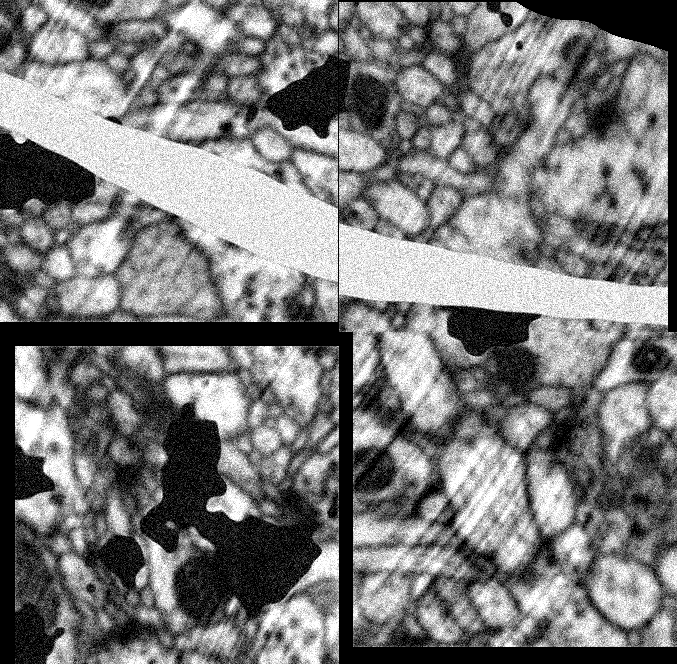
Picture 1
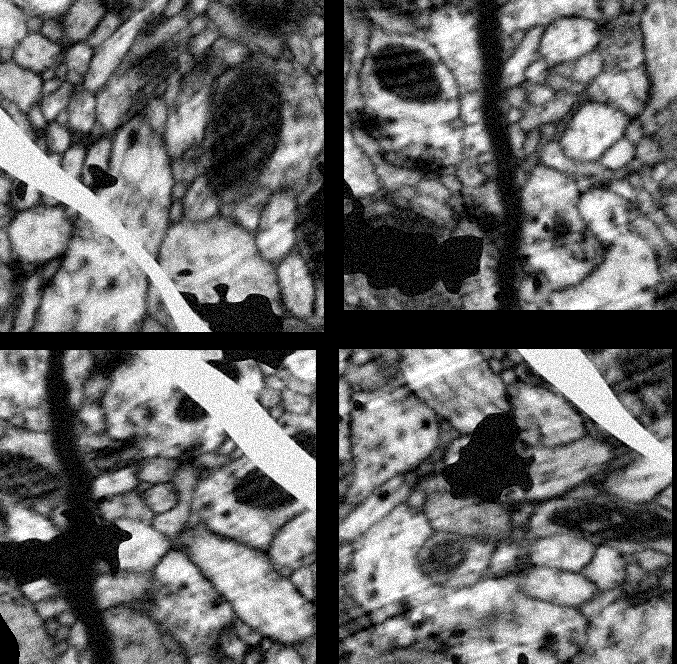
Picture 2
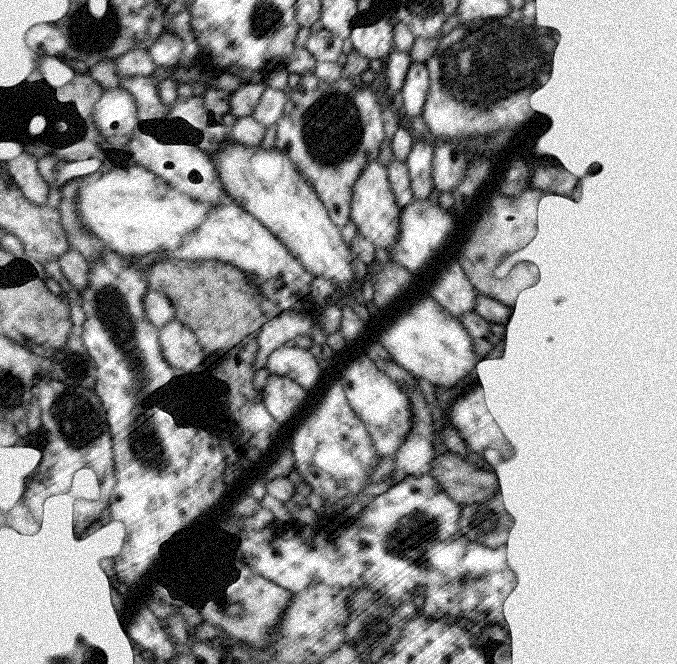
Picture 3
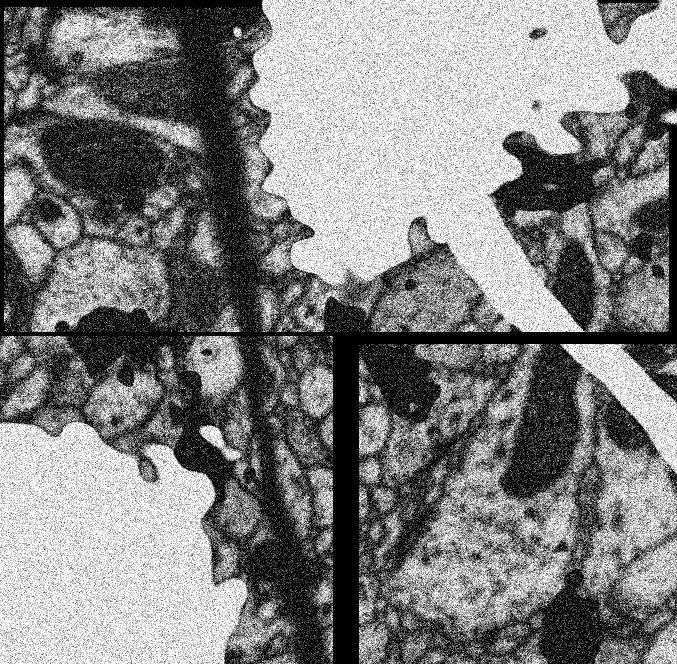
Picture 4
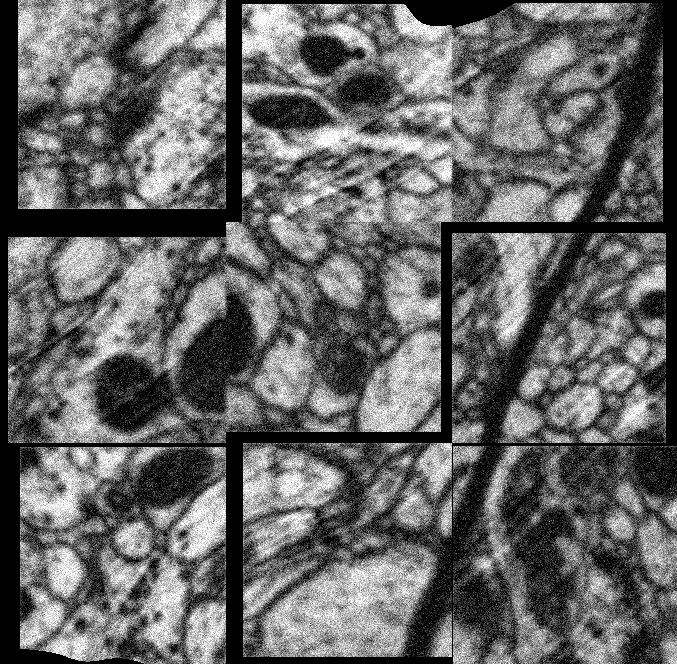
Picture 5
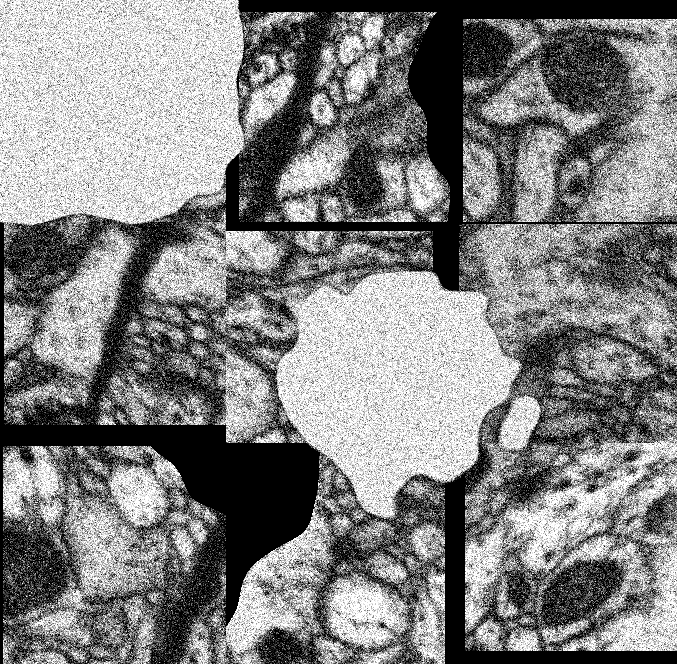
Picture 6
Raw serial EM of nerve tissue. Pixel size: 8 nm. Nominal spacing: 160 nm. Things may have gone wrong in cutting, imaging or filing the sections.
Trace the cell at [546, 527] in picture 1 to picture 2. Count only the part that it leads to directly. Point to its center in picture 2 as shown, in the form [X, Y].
[544, 418]

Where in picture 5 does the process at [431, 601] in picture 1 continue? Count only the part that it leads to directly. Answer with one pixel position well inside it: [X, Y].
[64, 571]

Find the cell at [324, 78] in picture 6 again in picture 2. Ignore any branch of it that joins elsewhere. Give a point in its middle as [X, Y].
[37, 53]

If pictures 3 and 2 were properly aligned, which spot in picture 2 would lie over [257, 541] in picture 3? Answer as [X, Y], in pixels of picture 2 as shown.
[578, 205]

